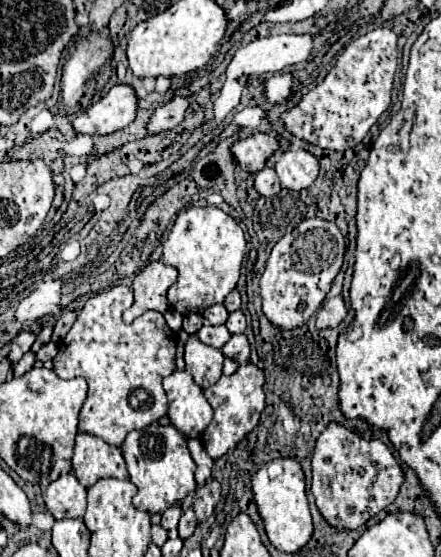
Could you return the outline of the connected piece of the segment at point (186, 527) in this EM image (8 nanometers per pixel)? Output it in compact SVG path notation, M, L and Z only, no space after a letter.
M193 510L183 512L183 516L181 516L181 520L179 520L179 538L181 538L181 540L187 540L187 538L193 534L195 526L197 526L195 512L193 512Z

